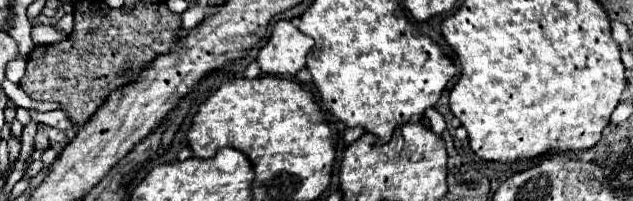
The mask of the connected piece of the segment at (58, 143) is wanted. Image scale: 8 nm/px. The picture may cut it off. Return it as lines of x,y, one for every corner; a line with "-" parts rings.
39,124
38,130
46,132
49,138
50,148
54,149
60,153
63,148
70,142
66,133
58,128
46,126
44,124

